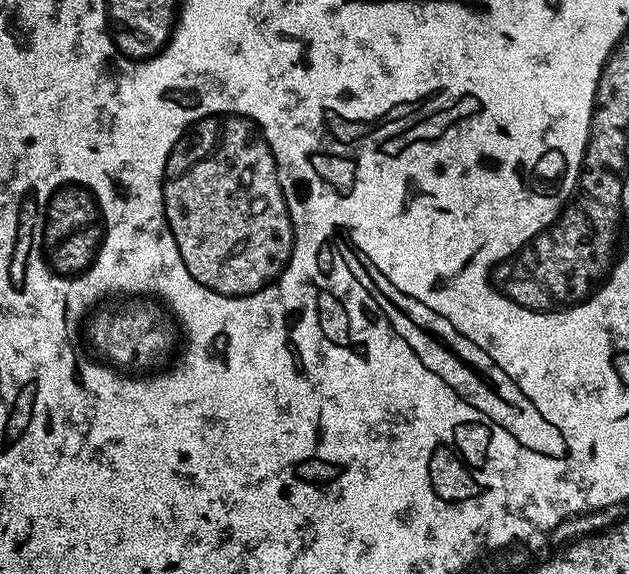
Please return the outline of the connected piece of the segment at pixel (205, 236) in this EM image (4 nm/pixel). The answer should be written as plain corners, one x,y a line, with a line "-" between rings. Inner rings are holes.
232,136
232,144
216,144
216,148
208,148
208,152
204,152
204,148
200,148
200,156
196,156
196,160
192,160
192,176
188,176
188,172
180,172
180,200
176,200
176,212
172,212
172,232
176,232
176,236
180,236
180,240
184,240
184,244
188,244
188,240
192,240
192,252
188,252
188,248
176,248
176,256
180,256
180,264
184,264
184,272
188,272
188,276
192,276
192,280
196,280
196,276
200,276
200,272
204,272
204,264
216,264
216,268
212,268
212,272
216,272
216,276
208,276
208,280
204,280
204,276
200,276
200,284
204,284
204,288
208,288
208,292
216,292
216,296
224,296
224,300
232,300
232,288
236,288
236,292
264,292
280,276
280,271
288,265
288,259
292,256
294,239
292,223
286,206
286,198
282,194
282,186
278,182
278,170
268,163
271,158
272,151
268,144
248,144
248,136
240,136
240,144
236,144
236,136
-
196,256
200,256
200,272
196,272

